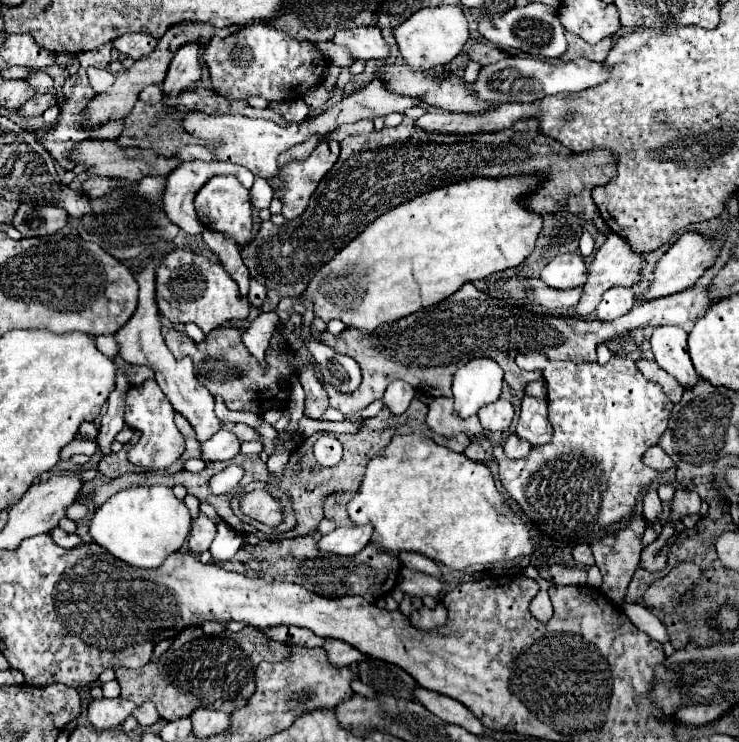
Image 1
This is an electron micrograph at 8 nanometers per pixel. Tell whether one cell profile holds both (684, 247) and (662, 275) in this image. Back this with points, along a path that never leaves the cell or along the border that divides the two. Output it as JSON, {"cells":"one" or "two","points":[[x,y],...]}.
{"cells":"one","points":[[681,267]]}

